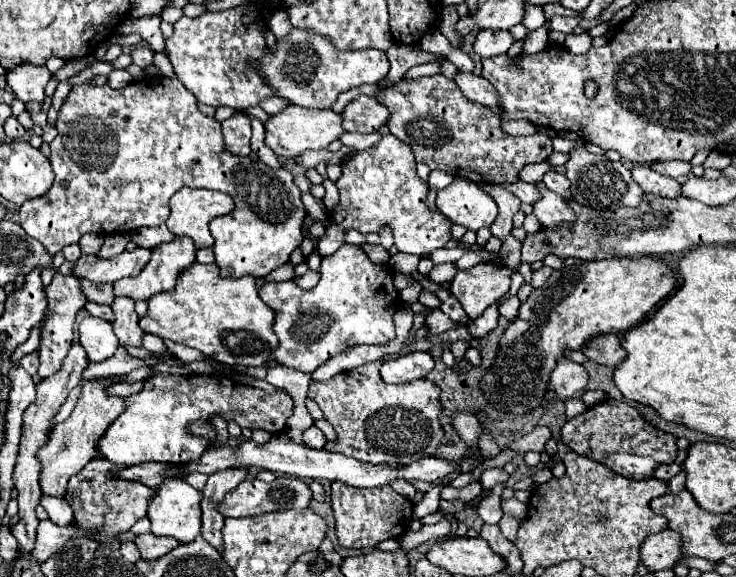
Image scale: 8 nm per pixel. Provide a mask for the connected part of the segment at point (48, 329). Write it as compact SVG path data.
M58 252L54 256L54 280L52 284L48 286L46 294L48 294L48 314L50 318L46 320L46 324L42 326L42 342L40 342L40 348L38 348L38 356L40 356L40 368L38 368L38 376L40 378L48 378L48 376L54 376L58 370L60 370L60 364L62 360L66 358L70 346L72 346L72 328L74 328L74 320L76 320L76 314L78 310L88 302L84 300L84 292L80 288L80 280L74 278L74 276L62 276L58 272L60 264L64 262L64 254Z

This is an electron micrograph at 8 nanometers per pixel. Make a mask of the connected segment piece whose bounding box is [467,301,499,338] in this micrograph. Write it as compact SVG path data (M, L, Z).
M497 301L488 307L480 317L469 320L467 329L472 338L485 336L489 331L496 328L499 317L498 304Z

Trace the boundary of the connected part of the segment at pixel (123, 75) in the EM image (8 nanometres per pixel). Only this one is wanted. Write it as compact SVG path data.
M115 69L108 76L108 86L112 88L124 88L132 82L132 76L124 69Z

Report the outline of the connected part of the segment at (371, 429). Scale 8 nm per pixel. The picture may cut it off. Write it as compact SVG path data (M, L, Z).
M368 362L348 372L340 372L326 382L310 382L308 396L314 398L324 418L334 426L336 440L326 442L324 450L340 452L370 464L412 464L434 456L442 446L444 430L440 424L442 390L430 380L410 384L386 384L380 376L380 362Z

